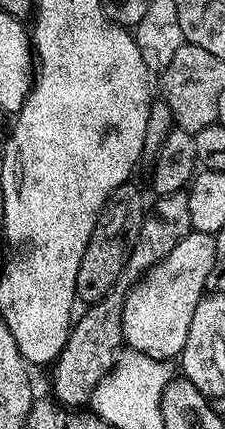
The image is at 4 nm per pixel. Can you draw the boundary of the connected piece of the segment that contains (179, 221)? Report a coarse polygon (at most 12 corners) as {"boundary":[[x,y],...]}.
{"boundary":[[186,192],[156,196],[105,299],[54,362],[54,400],[83,407],[124,348],[124,291],[193,231]]}

